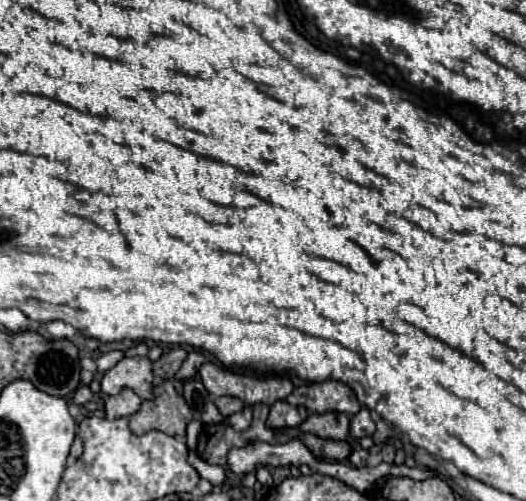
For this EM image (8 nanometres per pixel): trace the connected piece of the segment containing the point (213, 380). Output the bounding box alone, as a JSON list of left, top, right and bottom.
[200,363,294,405]

